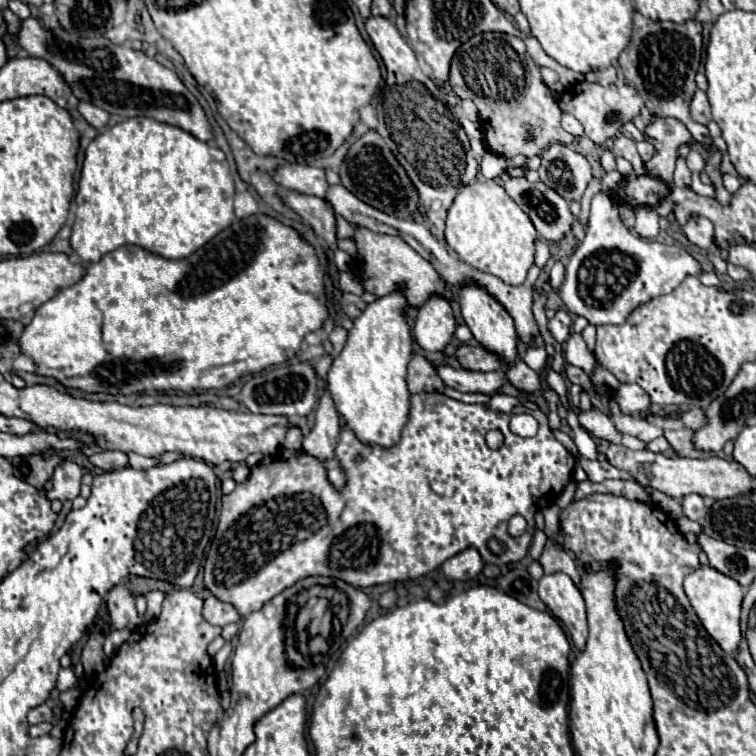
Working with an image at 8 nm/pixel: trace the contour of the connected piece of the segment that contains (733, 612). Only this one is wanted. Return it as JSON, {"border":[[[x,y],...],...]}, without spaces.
{"border":[[[710,565],[698,567],[694,573],[690,573],[684,581],[684,591],[702,621],[708,635],[726,651],[736,653],[740,643],[740,603],[744,597],[744,587],[740,583],[734,583],[734,579],[722,575],[720,571],[714,571]]]}

